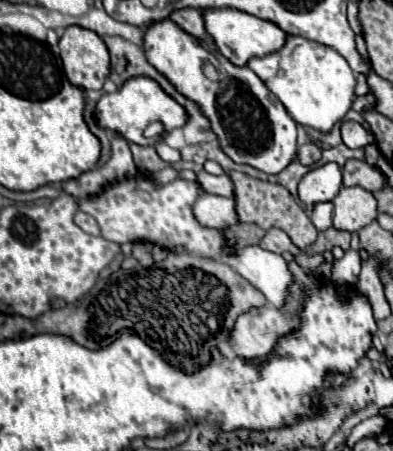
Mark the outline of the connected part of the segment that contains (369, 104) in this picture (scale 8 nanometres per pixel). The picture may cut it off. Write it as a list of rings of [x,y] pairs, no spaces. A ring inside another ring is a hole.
[[[368,91],[364,97],[358,97],[358,99],[354,101],[352,109],[354,109],[356,113],[360,113],[360,115],[364,115],[364,113],[368,113],[368,111],[374,111],[374,109],[376,109],[376,97],[374,97],[374,93]]]

